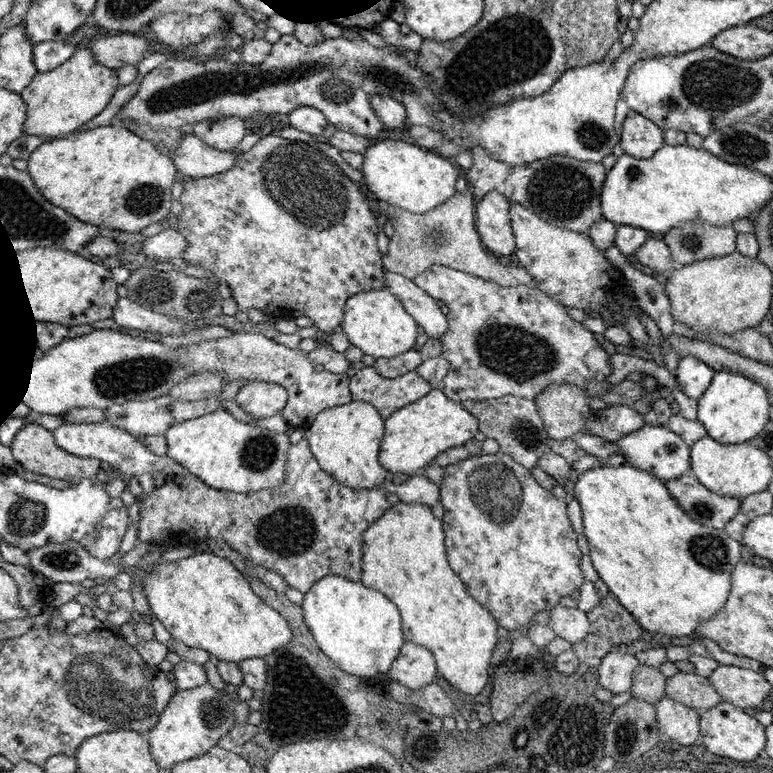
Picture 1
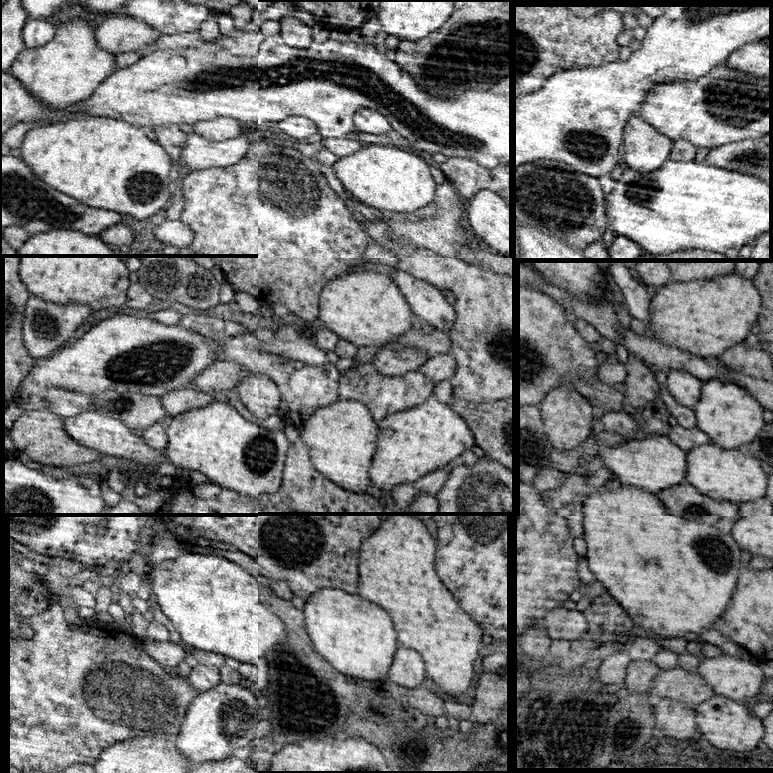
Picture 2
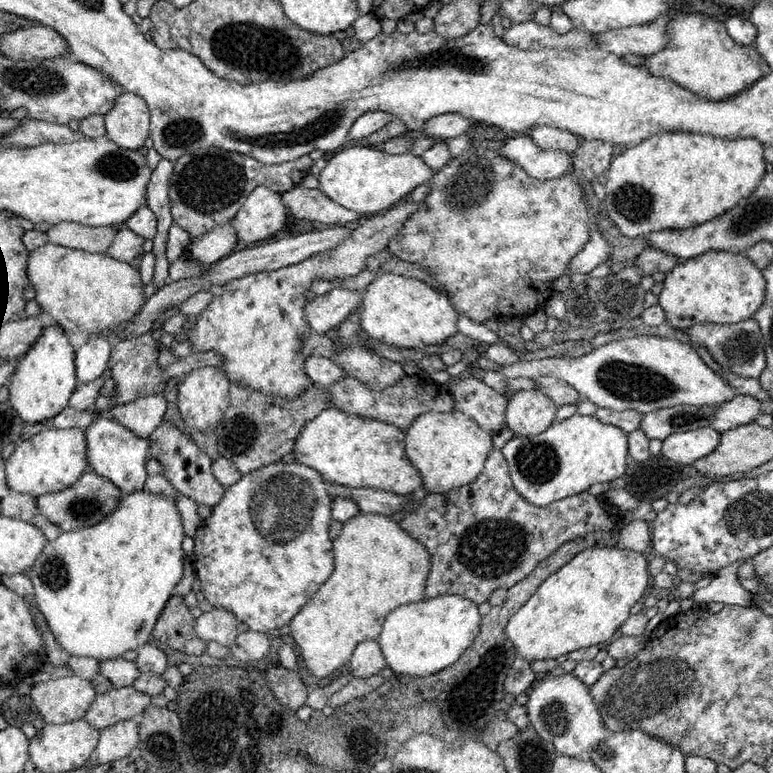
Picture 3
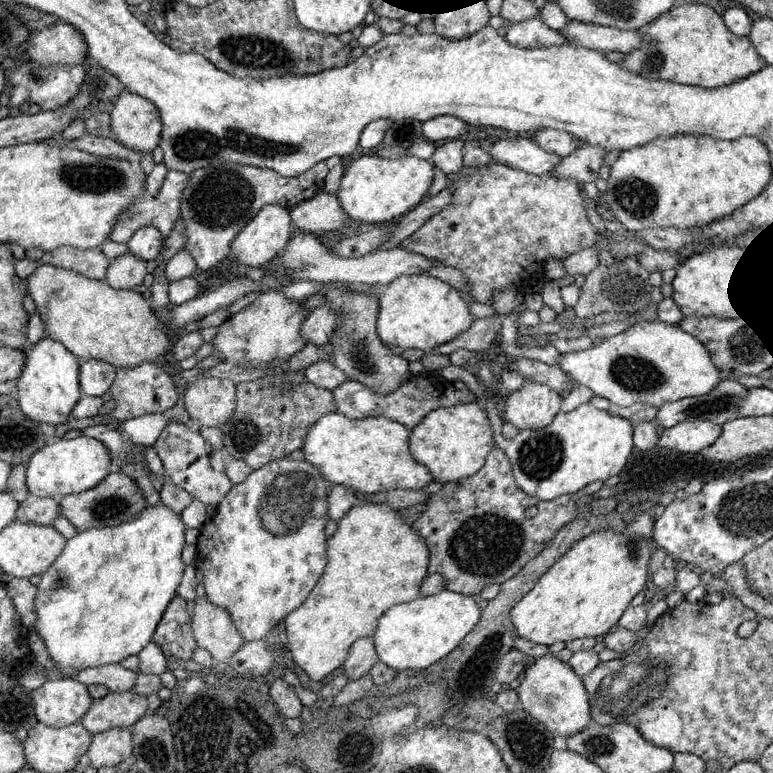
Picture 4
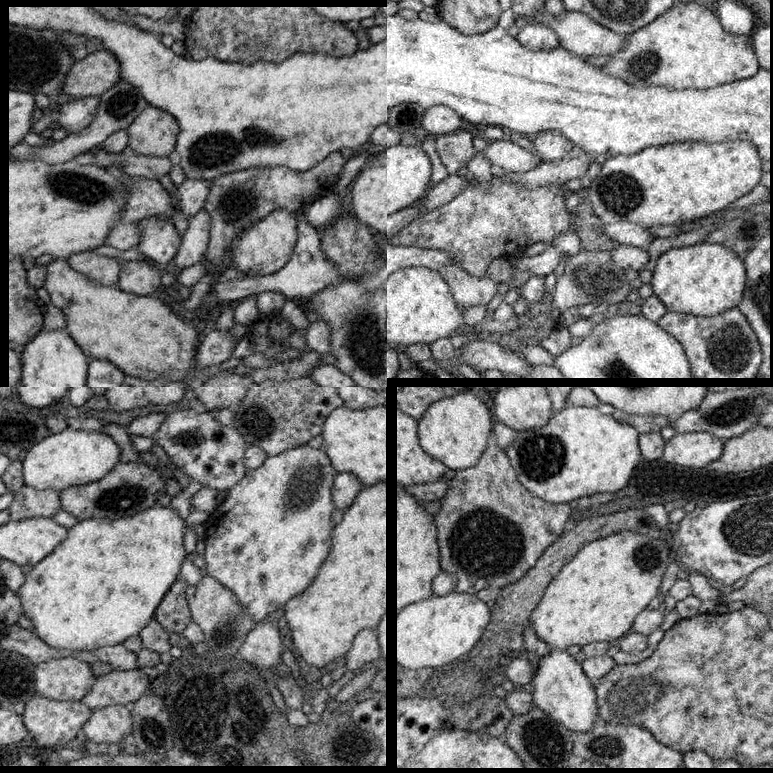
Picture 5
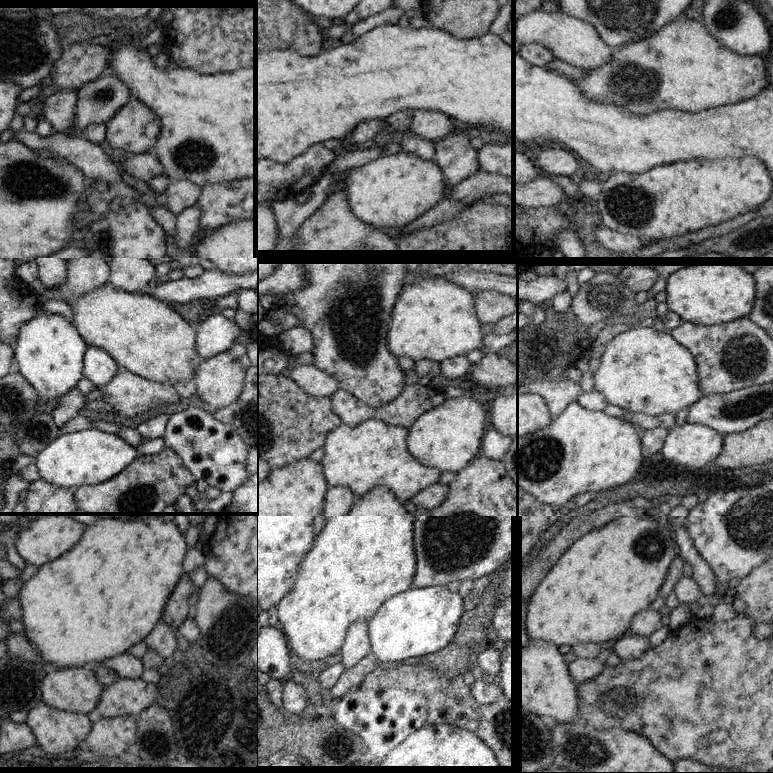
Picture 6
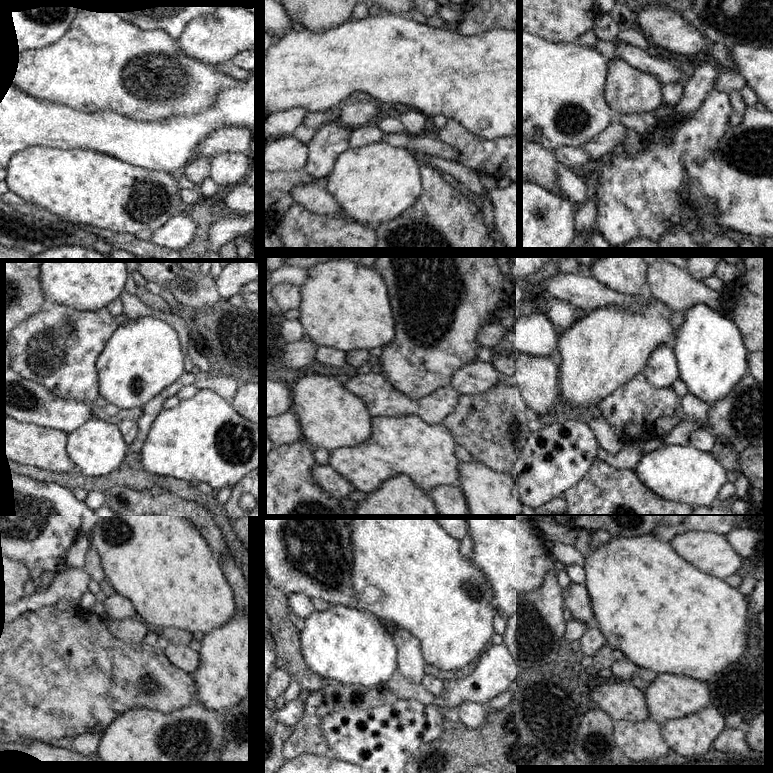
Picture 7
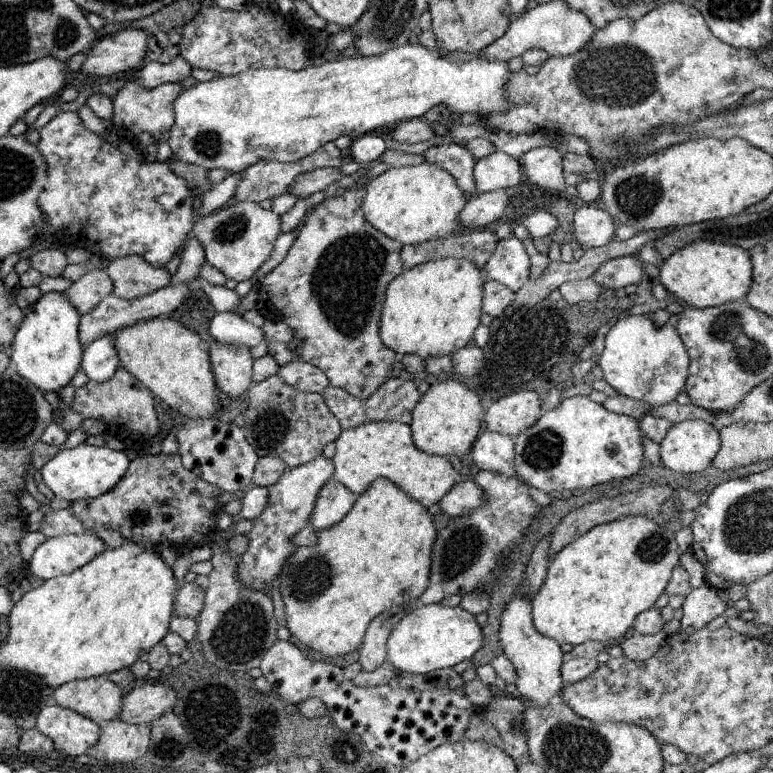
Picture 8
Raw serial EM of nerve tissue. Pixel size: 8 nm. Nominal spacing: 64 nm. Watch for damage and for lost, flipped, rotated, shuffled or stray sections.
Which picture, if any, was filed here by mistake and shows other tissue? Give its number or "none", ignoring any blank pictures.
none

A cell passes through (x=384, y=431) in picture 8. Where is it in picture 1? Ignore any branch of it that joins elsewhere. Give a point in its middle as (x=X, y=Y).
(x=415, y=433)

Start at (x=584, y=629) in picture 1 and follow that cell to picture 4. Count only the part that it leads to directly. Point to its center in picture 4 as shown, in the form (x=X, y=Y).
(x=213, y=628)

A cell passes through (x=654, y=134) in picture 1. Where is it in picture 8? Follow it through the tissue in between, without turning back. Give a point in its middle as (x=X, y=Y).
(x=136, y=109)

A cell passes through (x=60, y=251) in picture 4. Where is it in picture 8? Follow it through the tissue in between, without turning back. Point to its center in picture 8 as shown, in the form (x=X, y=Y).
(x=89, y=292)

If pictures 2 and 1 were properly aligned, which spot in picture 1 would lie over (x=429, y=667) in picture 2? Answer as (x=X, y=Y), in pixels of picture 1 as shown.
(x=437, y=664)

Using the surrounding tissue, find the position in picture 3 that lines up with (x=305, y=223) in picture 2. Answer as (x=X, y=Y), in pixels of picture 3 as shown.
(x=450, y=227)

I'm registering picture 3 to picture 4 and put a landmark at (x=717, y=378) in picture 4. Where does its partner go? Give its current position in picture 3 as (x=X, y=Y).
(x=711, y=385)

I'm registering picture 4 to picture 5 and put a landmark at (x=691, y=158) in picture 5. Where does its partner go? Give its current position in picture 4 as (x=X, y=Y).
(x=705, y=158)

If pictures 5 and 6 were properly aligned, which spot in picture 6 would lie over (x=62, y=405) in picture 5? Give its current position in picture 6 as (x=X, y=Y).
(x=70, y=404)

